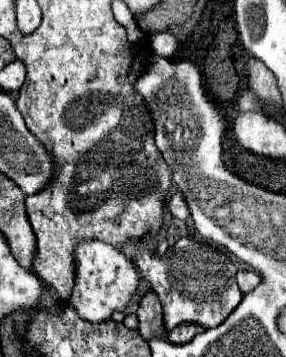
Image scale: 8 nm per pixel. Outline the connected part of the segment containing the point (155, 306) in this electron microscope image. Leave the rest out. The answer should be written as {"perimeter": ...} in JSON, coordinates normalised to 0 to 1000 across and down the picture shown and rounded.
{"perimeter":[[[514,810],[507,832],[493,838],[479,888],[486,888],[486,933],[493,933],[493,944],[507,944],[507,955],[528,955],[535,938],[570,944],[584,933],[577,905],[570,905],[563,843],[528,810]]]}

